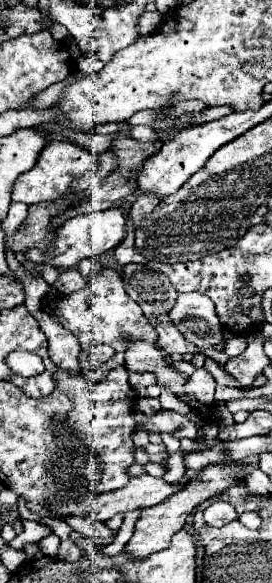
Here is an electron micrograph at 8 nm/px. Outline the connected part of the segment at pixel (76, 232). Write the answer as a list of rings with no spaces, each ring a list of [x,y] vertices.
[[[111,207],[107,211],[85,213],[85,215],[77,215],[77,217],[67,219],[59,227],[57,239],[53,241],[55,249],[51,249],[47,253],[31,249],[31,253],[25,255],[25,257],[31,259],[33,263],[49,263],[53,267],[73,267],[85,257],[97,257],[97,255],[117,247],[123,239],[125,239],[125,215],[123,215],[123,209],[121,207]]]

